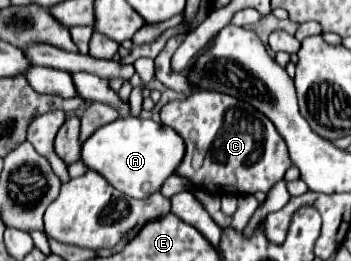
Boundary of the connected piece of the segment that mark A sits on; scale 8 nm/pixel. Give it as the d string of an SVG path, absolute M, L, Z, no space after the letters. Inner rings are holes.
M117 118L115 122L97 128L81 144L83 164L89 170L99 172L113 188L131 198L147 198L157 192L183 160L183 152L185 142L175 130L143 118Z

